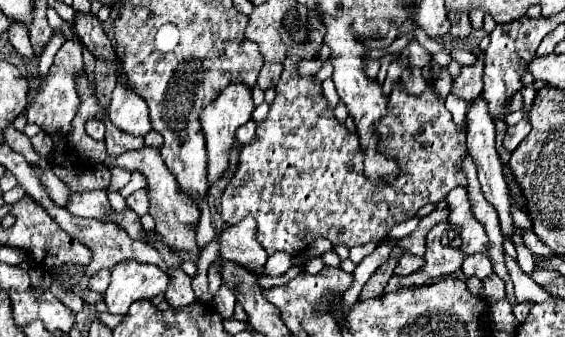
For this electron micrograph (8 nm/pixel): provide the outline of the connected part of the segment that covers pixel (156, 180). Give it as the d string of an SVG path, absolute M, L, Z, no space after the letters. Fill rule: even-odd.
M143 146L139 150L129 150L129 152L121 154L121 158L115 158L113 162L107 160L107 164L129 170L129 172L141 172L145 176L145 180L147 180L145 188L149 190L149 214L157 222L157 234L163 238L163 242L171 250L197 262L199 248L195 244L195 222L199 220L201 212L197 206L193 206L191 202L185 202L185 198L181 198L181 194L177 194L177 182L173 182L173 174L169 174L169 168L165 166L159 150Z

